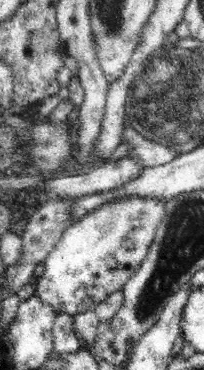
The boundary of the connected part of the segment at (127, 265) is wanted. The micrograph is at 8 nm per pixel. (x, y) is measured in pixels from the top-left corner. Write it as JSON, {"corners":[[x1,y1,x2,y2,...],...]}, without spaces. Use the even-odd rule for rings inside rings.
{"corners":[[116,198,69,224,43,262,43,274,33,283,36,296,57,314,75,316,94,310,103,299,123,291,153,245,166,202,162,198]]}

